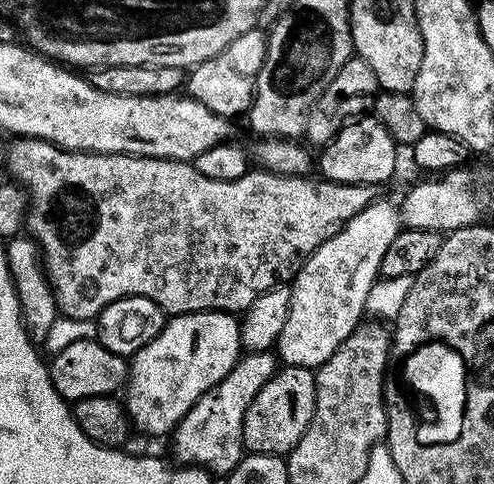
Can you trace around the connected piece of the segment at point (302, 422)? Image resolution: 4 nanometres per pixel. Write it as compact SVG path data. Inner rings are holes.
M283 365L263 384L249 403L243 424L243 448L247 453L286 455L311 426L315 414L315 375L300 365Z

